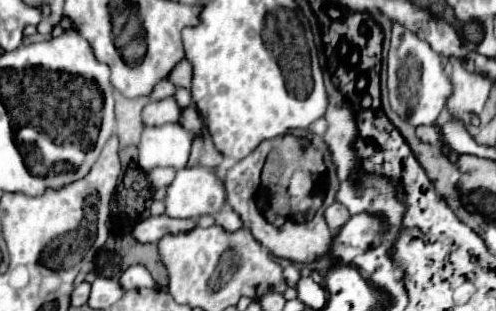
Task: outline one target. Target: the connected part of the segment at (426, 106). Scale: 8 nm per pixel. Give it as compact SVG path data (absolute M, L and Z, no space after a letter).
M394 22L392 26L392 42L390 42L390 78L388 78L388 92L390 92L390 106L396 114L406 114L412 126L422 124L436 124L442 108L446 108L452 96L452 80L444 74L444 62L438 52L420 40L414 32L404 28L402 24Z

